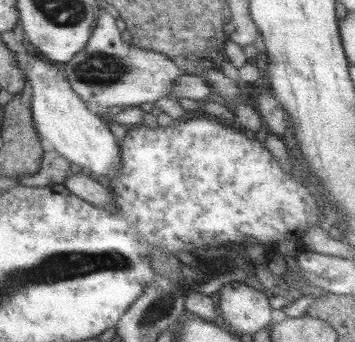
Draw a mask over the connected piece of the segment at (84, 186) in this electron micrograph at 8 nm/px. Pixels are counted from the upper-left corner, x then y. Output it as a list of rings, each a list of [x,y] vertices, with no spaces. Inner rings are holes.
[[[73,170],[62,184],[73,195],[80,197],[84,202],[93,204],[93,207],[99,207],[99,209],[109,211],[109,213],[119,211],[115,208],[113,196],[108,192],[108,189],[85,173]]]

